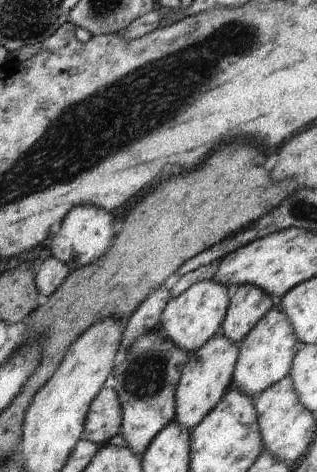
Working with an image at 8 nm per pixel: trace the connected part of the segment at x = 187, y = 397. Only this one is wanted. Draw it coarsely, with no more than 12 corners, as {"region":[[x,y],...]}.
{"region":[[223,332],[191,354],[176,420],[193,430],[232,386],[240,345]]}

